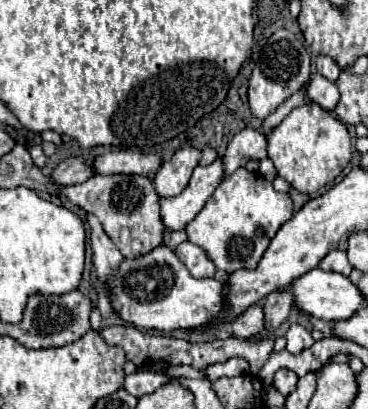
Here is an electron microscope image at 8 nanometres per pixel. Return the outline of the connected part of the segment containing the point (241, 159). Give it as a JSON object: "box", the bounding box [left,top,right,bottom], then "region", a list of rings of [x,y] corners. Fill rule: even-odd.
{"box":[222,128,266,178],"region":[[[246,128],[234,136],[234,140],[228,144],[226,152],[222,154],[222,166],[224,166],[224,178],[234,174],[238,168],[246,166],[250,160],[262,160],[266,158],[266,138],[258,134],[254,128]]]}

